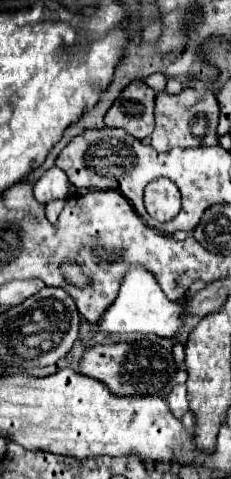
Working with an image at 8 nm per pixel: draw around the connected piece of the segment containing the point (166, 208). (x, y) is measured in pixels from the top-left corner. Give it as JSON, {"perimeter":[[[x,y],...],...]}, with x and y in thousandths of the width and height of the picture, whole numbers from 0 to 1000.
{"perimeter":[[[667,374],[623,395],[623,428],[675,457],[753,457],[779,441],[779,399],[736,374]]]}

